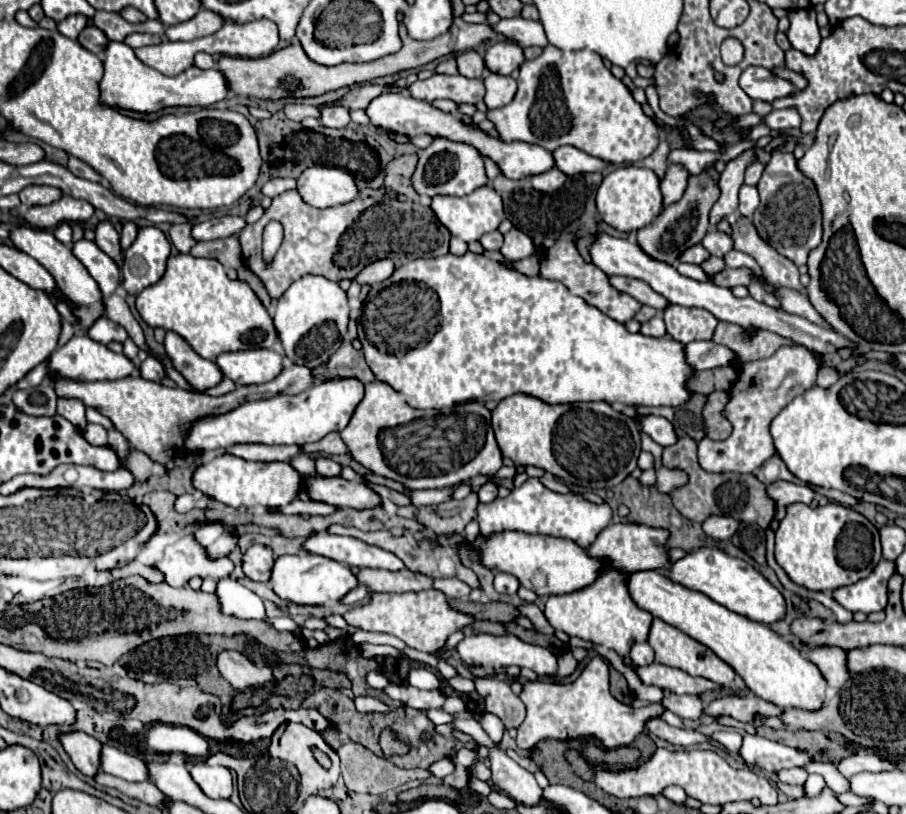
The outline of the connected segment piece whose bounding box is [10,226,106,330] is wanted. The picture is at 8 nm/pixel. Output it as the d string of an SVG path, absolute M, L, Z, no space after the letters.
M20 226L20 228L12 230L10 238L18 250L36 258L54 276L56 286L62 290L62 294L66 298L72 298L72 302L76 302L76 306L80 306L80 310L72 310L72 314L76 316L78 324L84 330L88 330L88 326L92 326L92 322L96 322L96 318L102 318L106 314L102 294L100 294L100 288L96 286L96 280L88 274L88 270L84 270L84 264L72 254L72 250L68 246L64 246L62 242L58 242L50 230L38 230L38 228L34 230L30 226Z

